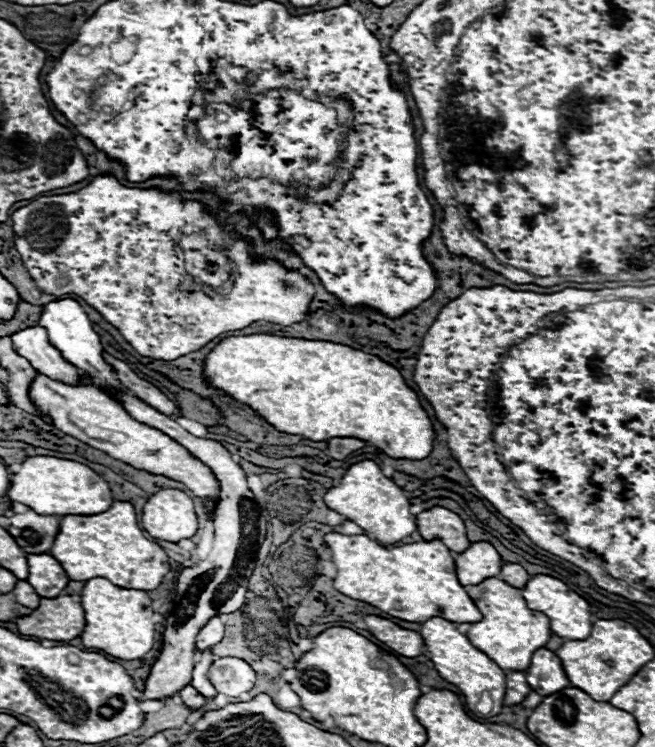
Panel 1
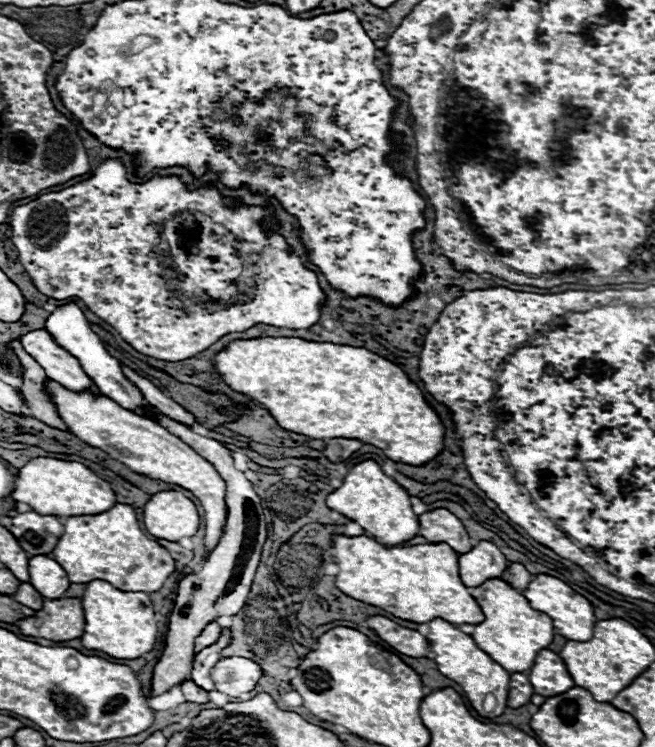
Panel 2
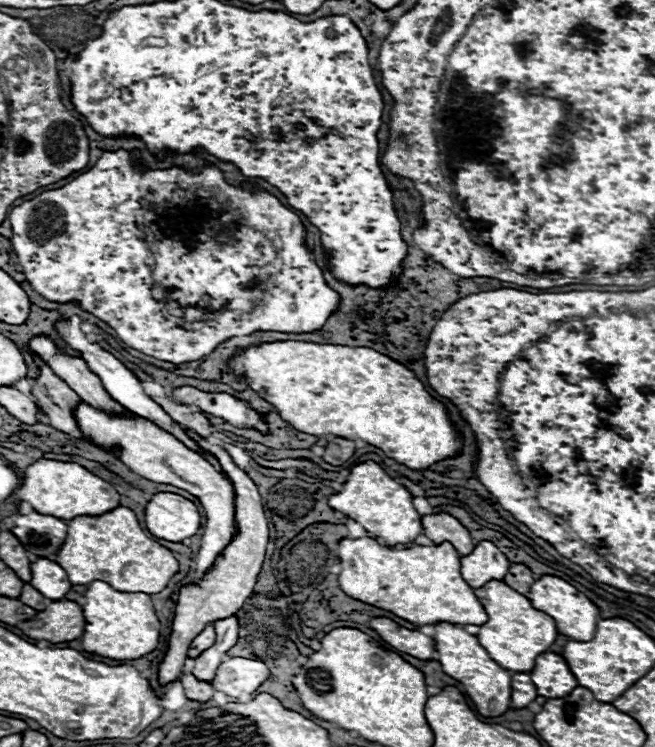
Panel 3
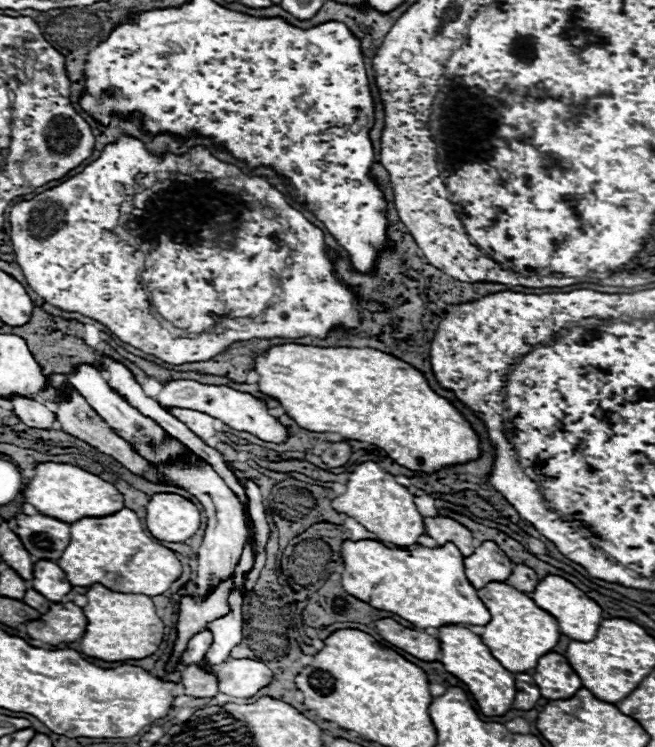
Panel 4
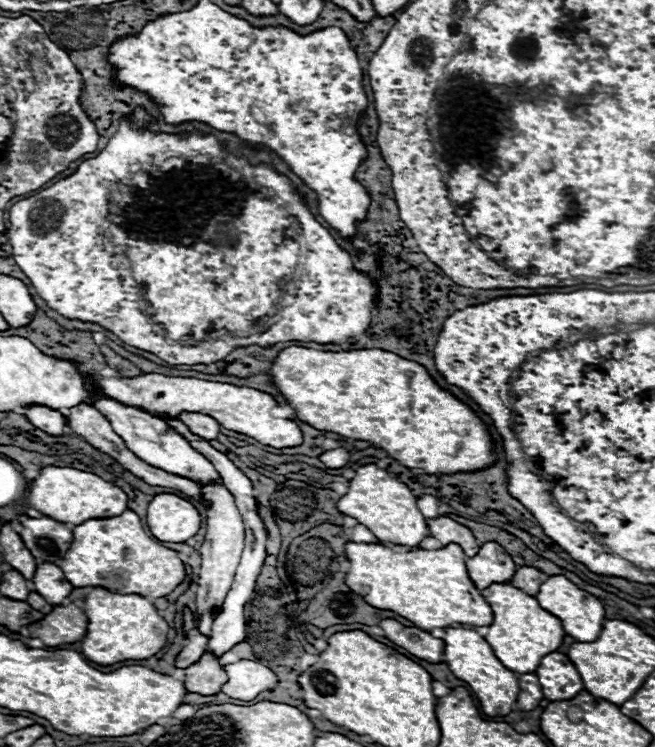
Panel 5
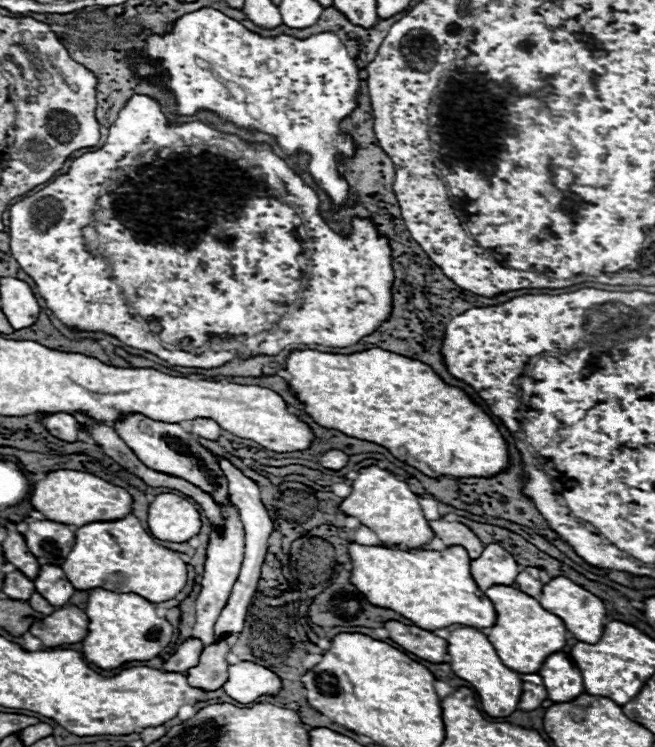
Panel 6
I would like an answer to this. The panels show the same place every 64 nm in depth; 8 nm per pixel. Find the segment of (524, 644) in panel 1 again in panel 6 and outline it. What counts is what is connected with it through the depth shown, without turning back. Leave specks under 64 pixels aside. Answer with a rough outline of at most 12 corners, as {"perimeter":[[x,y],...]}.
{"perimeter":[[490,586],[488,640],[518,674],[566,644],[564,622],[518,588]]}

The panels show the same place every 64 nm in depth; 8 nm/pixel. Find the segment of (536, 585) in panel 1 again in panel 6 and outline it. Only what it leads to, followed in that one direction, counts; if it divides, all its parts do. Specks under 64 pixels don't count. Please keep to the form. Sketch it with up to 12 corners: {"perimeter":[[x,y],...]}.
{"perimeter":[[566,576],[538,602],[580,642],[598,642],[604,602]]}

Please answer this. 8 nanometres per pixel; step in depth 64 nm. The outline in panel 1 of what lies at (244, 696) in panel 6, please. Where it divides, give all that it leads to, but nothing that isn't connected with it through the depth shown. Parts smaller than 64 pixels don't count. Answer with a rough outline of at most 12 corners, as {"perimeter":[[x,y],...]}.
{"perimeter":[[234,656],[216,658],[208,680],[218,694],[240,696],[256,672]]}

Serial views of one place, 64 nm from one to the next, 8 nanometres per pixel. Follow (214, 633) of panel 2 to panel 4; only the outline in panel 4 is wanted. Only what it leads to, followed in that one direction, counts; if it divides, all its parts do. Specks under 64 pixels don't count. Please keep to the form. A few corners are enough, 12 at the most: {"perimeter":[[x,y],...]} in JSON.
{"perimeter":[[206,628],[188,642],[182,664],[200,662],[212,644]]}

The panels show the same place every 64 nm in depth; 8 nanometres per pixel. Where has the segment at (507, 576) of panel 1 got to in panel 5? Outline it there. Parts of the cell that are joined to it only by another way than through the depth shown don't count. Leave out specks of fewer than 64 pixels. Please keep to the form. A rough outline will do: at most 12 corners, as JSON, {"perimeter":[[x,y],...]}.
{"perimeter":[[520,566],[510,584],[536,596],[546,578],[532,566]]}

